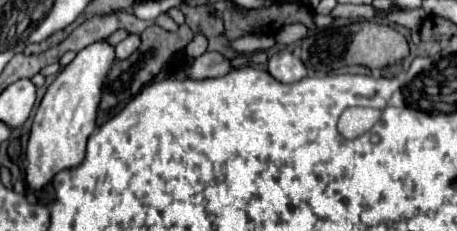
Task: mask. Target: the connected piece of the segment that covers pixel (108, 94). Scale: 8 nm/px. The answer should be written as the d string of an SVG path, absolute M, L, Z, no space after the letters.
M151 25L141 33L141 39L143 39L141 47L131 57L113 63L113 67L107 75L105 87L103 87L103 101L101 101L103 111L109 111L121 103L129 103L147 83L151 83L151 79L161 71L161 67L167 63L167 59L175 51L183 49L183 45L187 45L187 41L193 39L193 31L189 29L189 25L181 25L175 33L159 29L159 25Z

